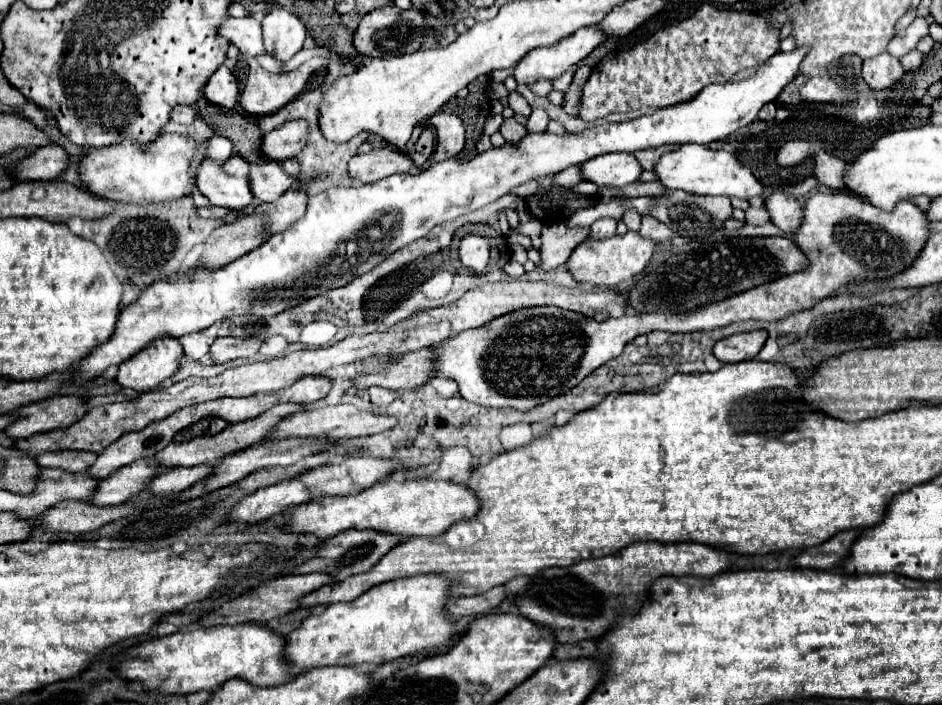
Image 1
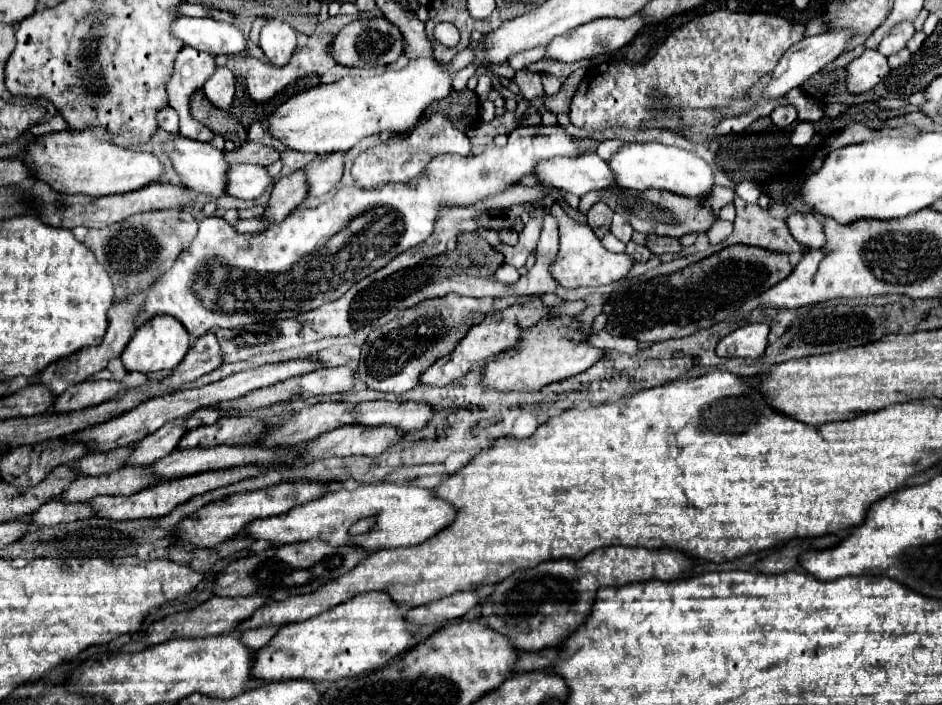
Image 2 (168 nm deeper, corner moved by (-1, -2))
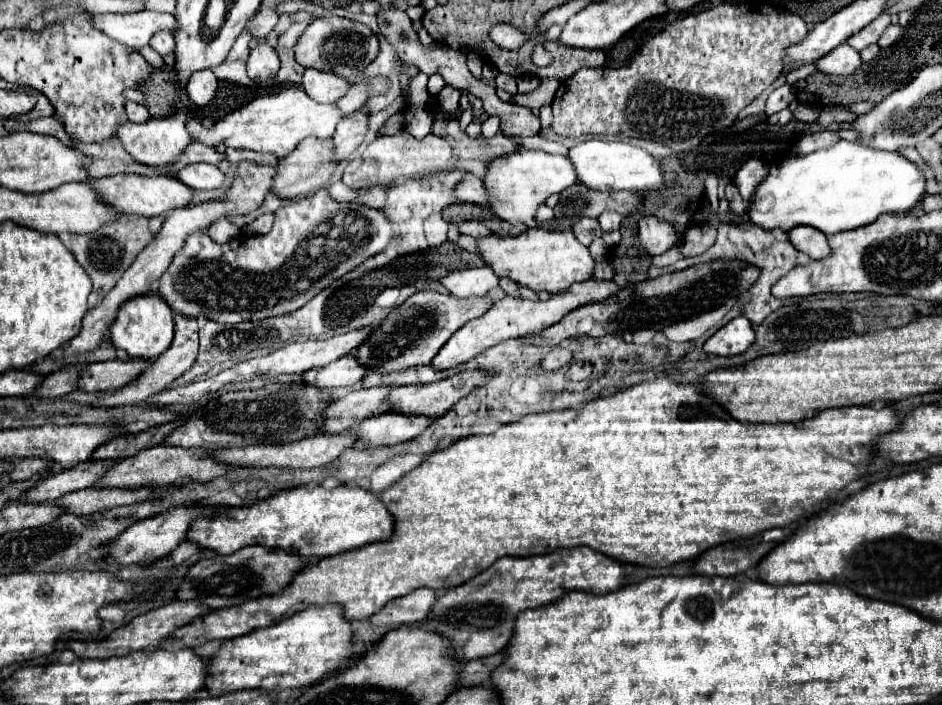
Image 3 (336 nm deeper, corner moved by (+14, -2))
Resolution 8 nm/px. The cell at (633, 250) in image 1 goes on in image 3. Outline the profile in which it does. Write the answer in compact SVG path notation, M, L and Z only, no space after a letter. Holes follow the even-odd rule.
M527 230L515 238L499 238L499 236L485 236L477 238L479 256L483 258L485 266L489 266L497 278L509 278L515 284L529 288L533 292L549 292L559 294L567 290L575 282L585 282L593 278L595 260L589 254L589 248L583 246L573 232L557 232L557 230Z

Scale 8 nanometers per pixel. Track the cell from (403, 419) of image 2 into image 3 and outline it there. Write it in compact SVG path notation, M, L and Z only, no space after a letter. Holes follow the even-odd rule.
M465 370L461 374L453 374L449 378L443 378L439 382L429 382L429 384L415 384L415 386L399 386L393 388L389 394L389 402L395 406L393 412L399 414L417 414L417 416L431 416L431 418L439 418L443 416L447 410L451 410L453 404L457 404L461 398L465 398L471 390L485 386L485 382L491 378L493 374L487 370Z

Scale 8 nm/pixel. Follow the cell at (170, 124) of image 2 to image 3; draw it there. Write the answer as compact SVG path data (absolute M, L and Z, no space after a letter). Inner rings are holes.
M125 102L125 114L127 114L127 118L131 122L137 122L137 124L145 122L147 118L151 118L151 114L145 110L145 106L137 104L137 102Z

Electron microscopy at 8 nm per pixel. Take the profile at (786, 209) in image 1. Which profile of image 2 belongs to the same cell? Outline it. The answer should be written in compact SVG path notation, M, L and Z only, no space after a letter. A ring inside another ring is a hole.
M792 212L786 218L786 224L788 224L788 230L794 236L794 240L804 244L806 248L824 246L824 230L822 230L822 222L816 214L812 214L812 212Z

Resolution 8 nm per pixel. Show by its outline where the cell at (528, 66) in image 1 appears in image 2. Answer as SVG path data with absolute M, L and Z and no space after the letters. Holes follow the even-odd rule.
M640 14L632 16L632 18L600 18L596 22L586 22L584 26L560 36L560 38L554 38L550 42L550 46L546 48L546 58L552 58L552 60L558 60L558 62L578 62L578 60L588 60L588 58L594 58L594 56L600 56L600 54L608 54L608 52L614 52L618 48L622 48L624 44L628 44L636 32L644 26L644 18Z

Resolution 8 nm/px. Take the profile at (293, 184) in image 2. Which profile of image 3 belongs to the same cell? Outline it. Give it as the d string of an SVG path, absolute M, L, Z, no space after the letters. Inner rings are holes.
M305 138L293 154L283 158L277 166L277 176L273 180L273 192L277 196L295 198L295 196L307 196L319 188L325 188L329 184L329 178L333 176L339 160L335 156L335 144L331 138Z

